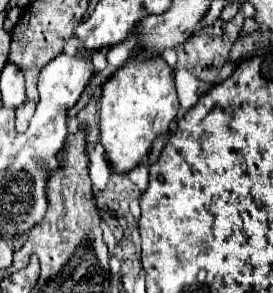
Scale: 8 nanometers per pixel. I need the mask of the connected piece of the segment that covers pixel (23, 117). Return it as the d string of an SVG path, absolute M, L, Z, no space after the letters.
M24 103L22 107L16 109L16 131L18 133L26 131L28 121L32 119L32 115L34 115L34 107L30 107L30 103Z

